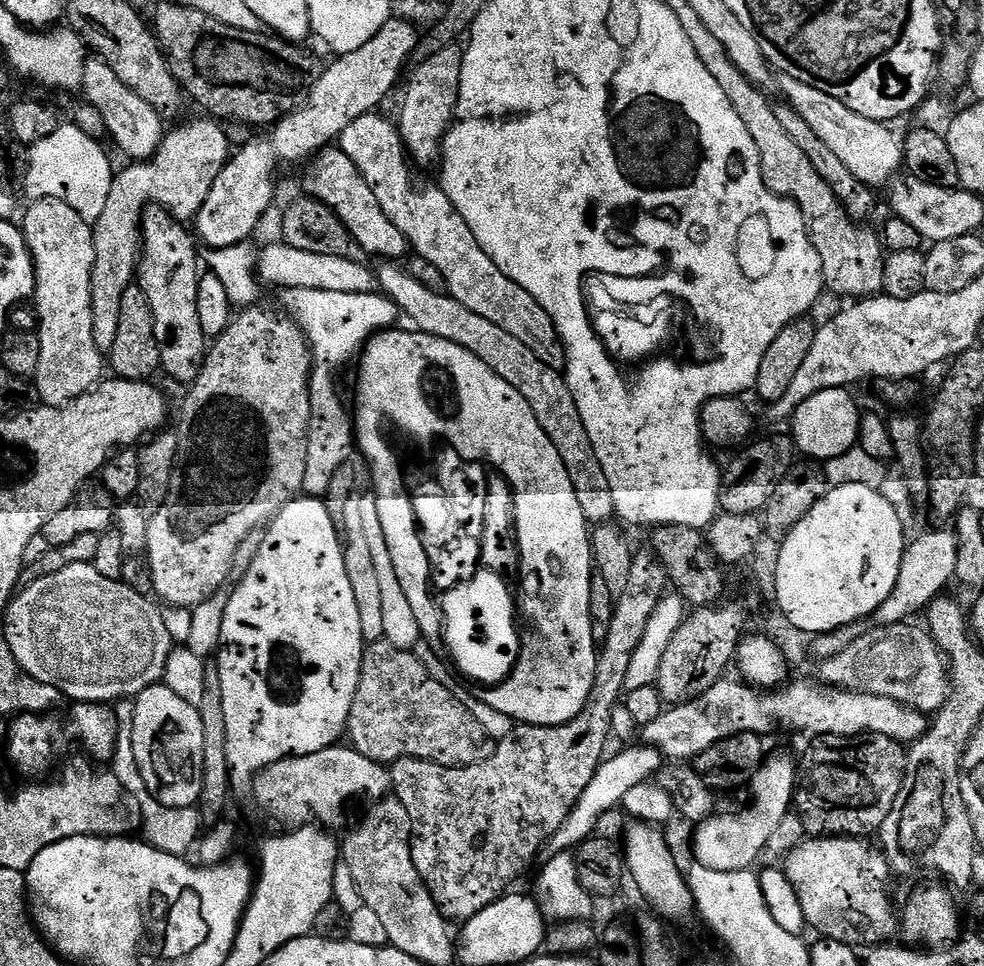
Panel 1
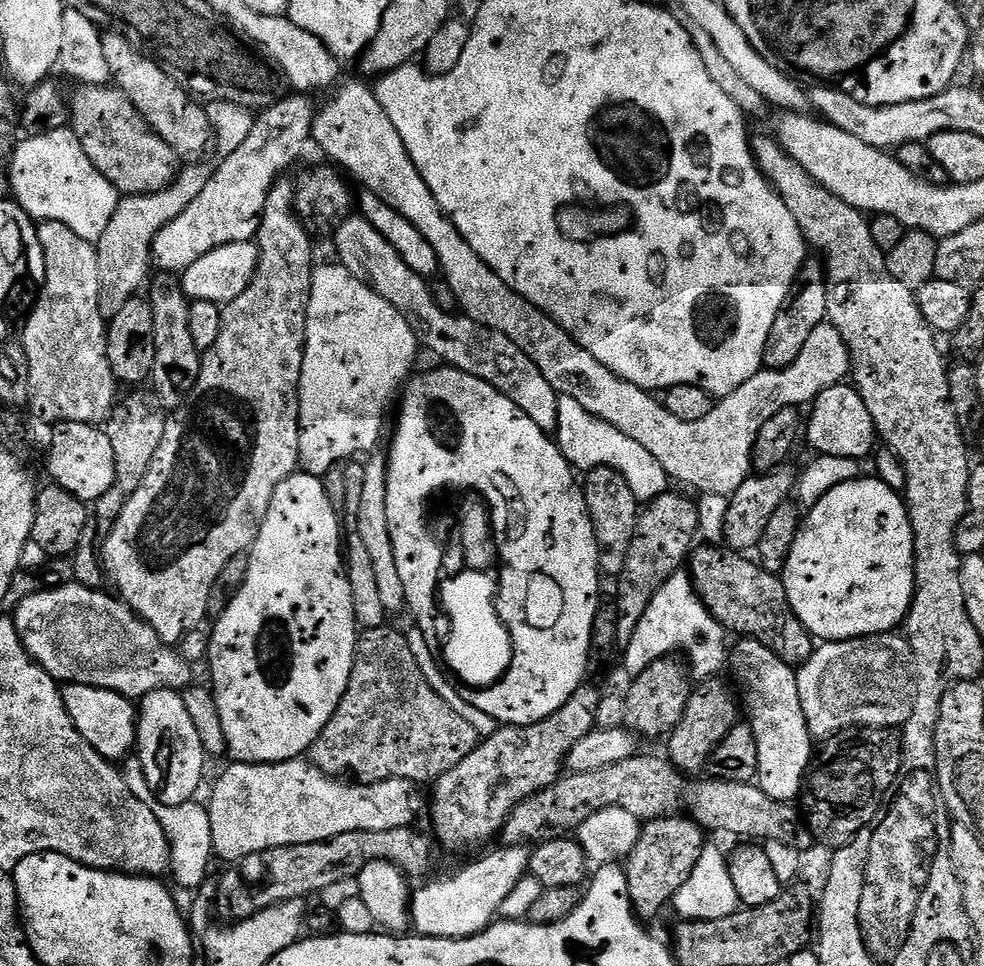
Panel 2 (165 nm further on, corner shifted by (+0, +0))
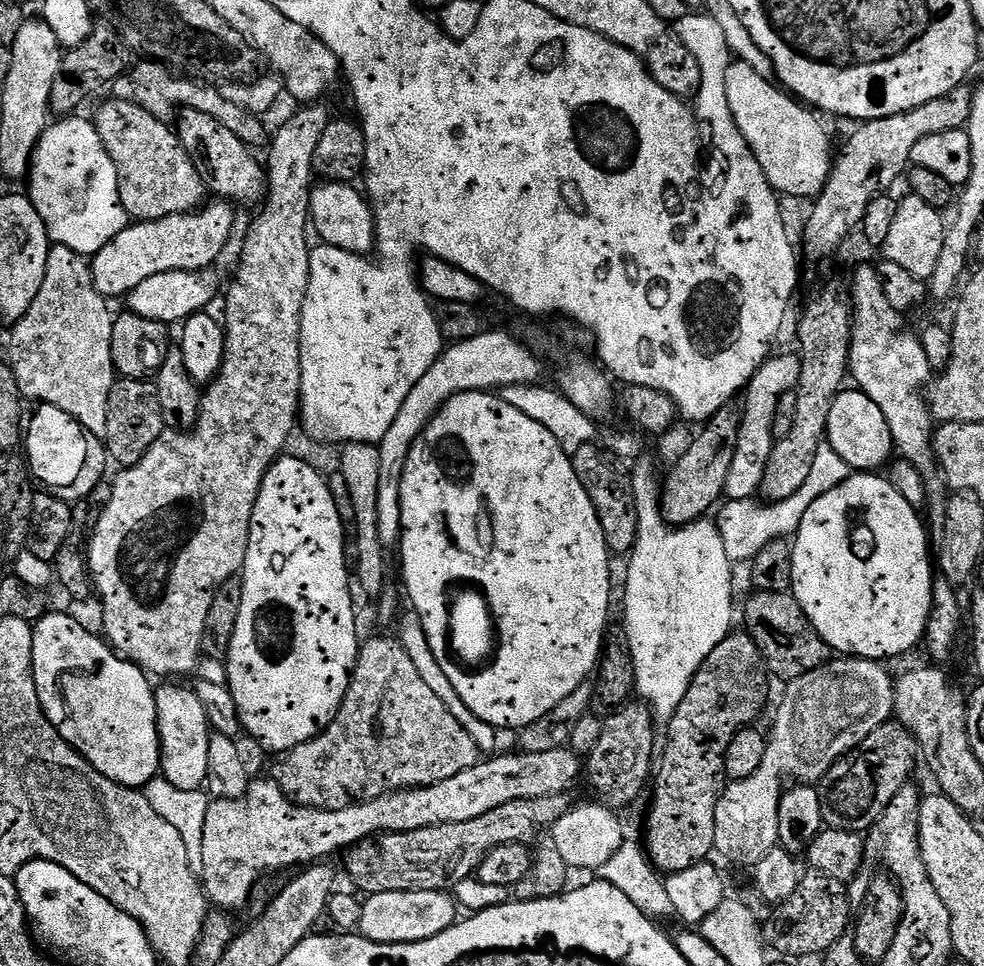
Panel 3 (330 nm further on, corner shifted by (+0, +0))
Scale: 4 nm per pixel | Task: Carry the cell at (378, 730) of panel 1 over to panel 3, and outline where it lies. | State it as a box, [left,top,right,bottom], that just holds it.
[270,635,481,810]

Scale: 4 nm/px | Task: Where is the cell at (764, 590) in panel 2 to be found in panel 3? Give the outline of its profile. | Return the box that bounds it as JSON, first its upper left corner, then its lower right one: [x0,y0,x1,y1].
[744,591,833,682]

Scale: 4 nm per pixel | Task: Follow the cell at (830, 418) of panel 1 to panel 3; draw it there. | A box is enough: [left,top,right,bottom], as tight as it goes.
[826,390,894,474]

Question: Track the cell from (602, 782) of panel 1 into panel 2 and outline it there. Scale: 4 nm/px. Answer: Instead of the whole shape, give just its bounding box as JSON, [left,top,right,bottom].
[410,846,530,940]

